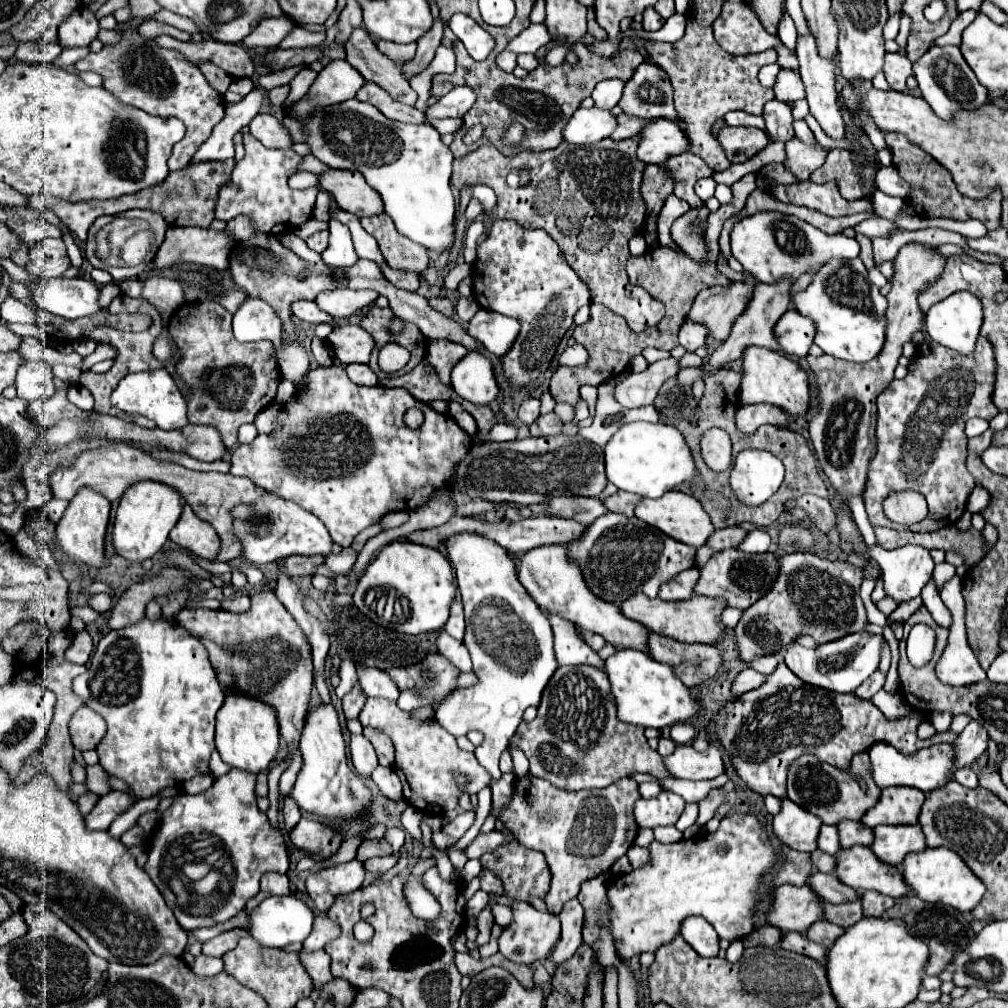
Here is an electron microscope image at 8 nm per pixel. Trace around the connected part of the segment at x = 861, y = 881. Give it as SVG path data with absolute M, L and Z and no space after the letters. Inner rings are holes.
M856 845L852 849L840 849L836 853L834 873L844 885L860 893L872 889L894 899L910 893L908 885L900 875L900 869L880 863L876 855L870 853L870 849L864 845Z

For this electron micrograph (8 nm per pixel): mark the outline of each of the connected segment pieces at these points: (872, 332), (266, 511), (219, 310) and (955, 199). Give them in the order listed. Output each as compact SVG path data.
M858 257L848 261L830 261L816 273L806 291L794 297L794 301L802 315L816 321L818 331L814 343L826 355L852 363L866 363L872 361L884 347L886 297L882 297L880 289L868 281L868 271Z
M264 491L260 501L252 501L252 505L236 505L230 515L234 519L234 535L242 545L242 557L252 565L280 561L290 555L328 555L332 549L330 533L316 515L300 509L292 501L276 497L274 493Z
M214 301L184 303L172 313L168 329L182 353L180 361L176 363L176 373L188 389L188 421L216 427L222 435L224 447L232 449L238 443L238 427L242 423L254 423L254 417L276 397L276 387L282 377L272 353L272 343L236 341L232 335L232 313Z
M888 133L886 135L886 143L888 149L894 155L894 167L898 169L900 177L912 183L912 193L908 197L908 201L916 207L920 217L950 217L956 221L968 221L968 219L978 219L982 221L988 229L998 229L1000 227L1000 193L994 191L990 193L986 199L968 199L964 197L958 189L956 183L952 181L952 175L940 167L940 163L936 163L930 155L926 155L924 151L920 151L916 145L908 143L908 139L904 135L898 133Z

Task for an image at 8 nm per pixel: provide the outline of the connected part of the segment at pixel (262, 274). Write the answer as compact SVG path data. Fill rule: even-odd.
M254 233L250 239L246 241L238 241L228 255L228 271L232 281L250 297L260 297L264 299L280 317L282 321L282 331L286 335L300 335L298 325L292 319L292 311L290 305L298 299L308 299L312 301L320 291L324 289L336 289L336 287L344 287L346 281L340 277L328 277L328 275L314 275L312 271L308 271L308 267L304 265L304 261L300 257L296 257L290 249L286 249L276 235L268 235L268 233Z

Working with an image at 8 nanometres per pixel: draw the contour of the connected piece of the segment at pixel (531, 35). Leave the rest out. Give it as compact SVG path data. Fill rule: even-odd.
M540 23L540 25L530 25L526 27L518 37L514 37L510 43L508 43L508 51L520 55L520 53L536 53L542 45L546 45L550 41L550 35L546 31L546 27Z

